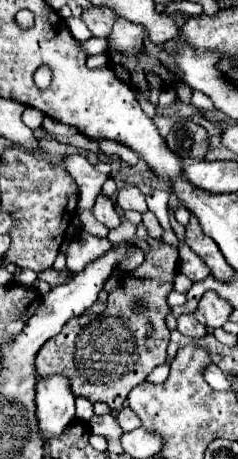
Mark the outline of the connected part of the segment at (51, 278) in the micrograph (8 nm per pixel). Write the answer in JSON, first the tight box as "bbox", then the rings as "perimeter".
{"bbox":[37,270,75,288],"perimeter":[[[47,270],[47,272],[40,272],[37,274],[39,280],[43,280],[43,282],[47,282],[51,288],[55,288],[55,286],[61,286],[61,284],[67,284],[73,276],[75,276],[75,272],[71,272],[71,270]]]}

